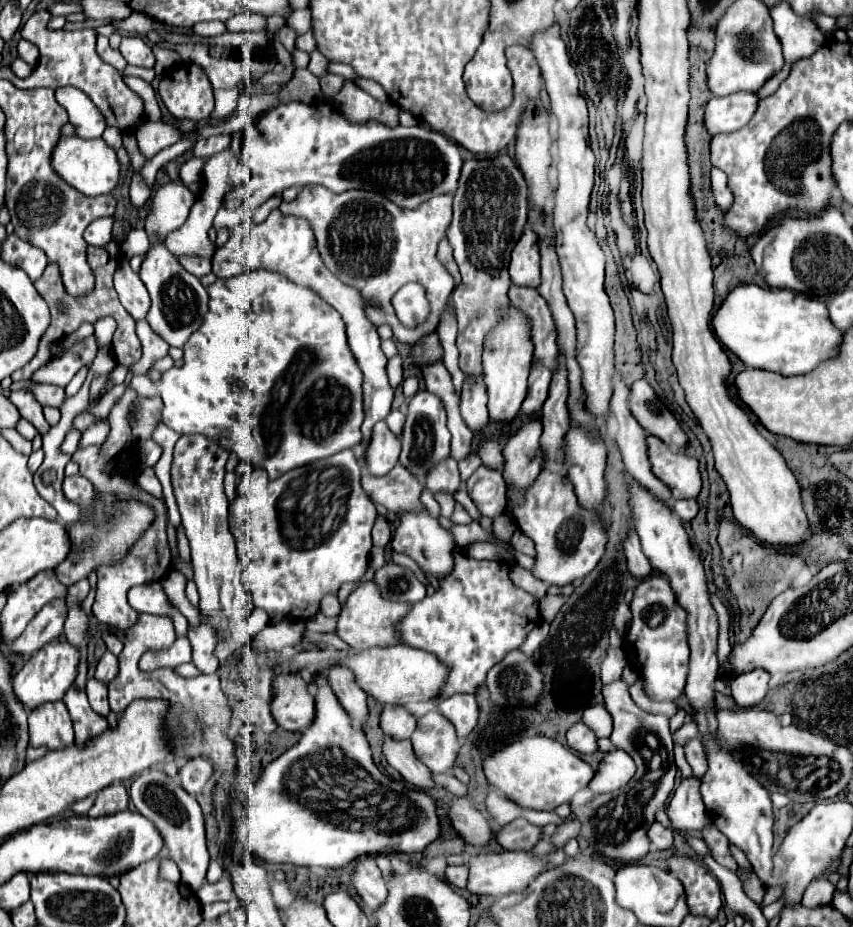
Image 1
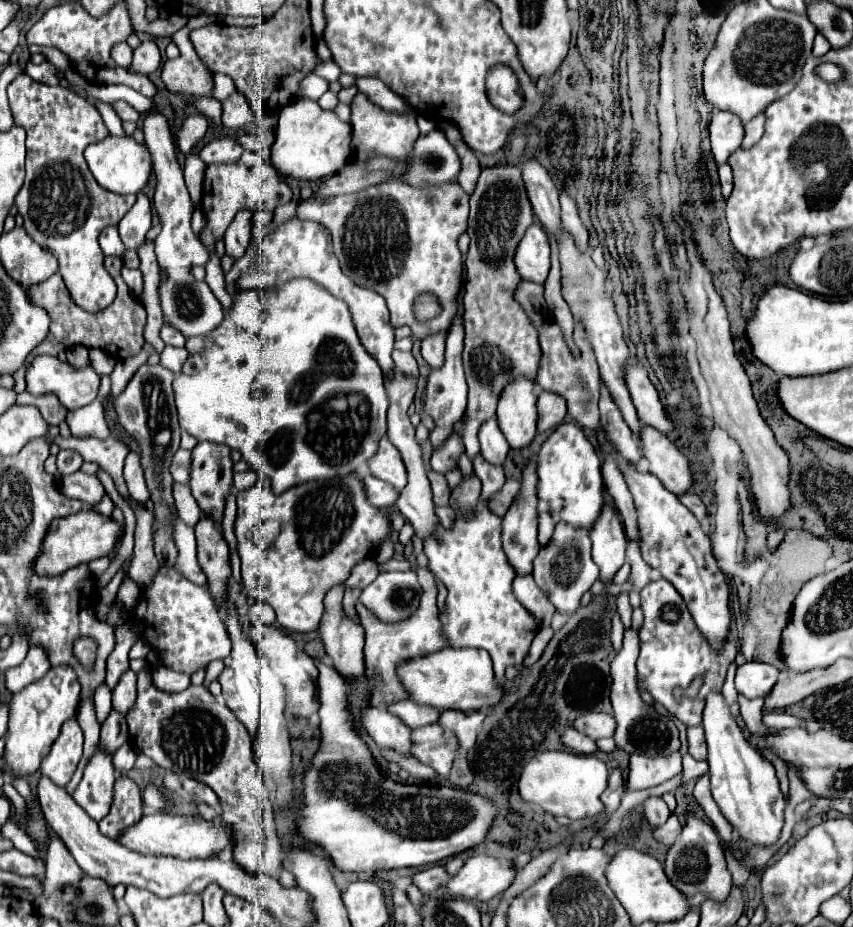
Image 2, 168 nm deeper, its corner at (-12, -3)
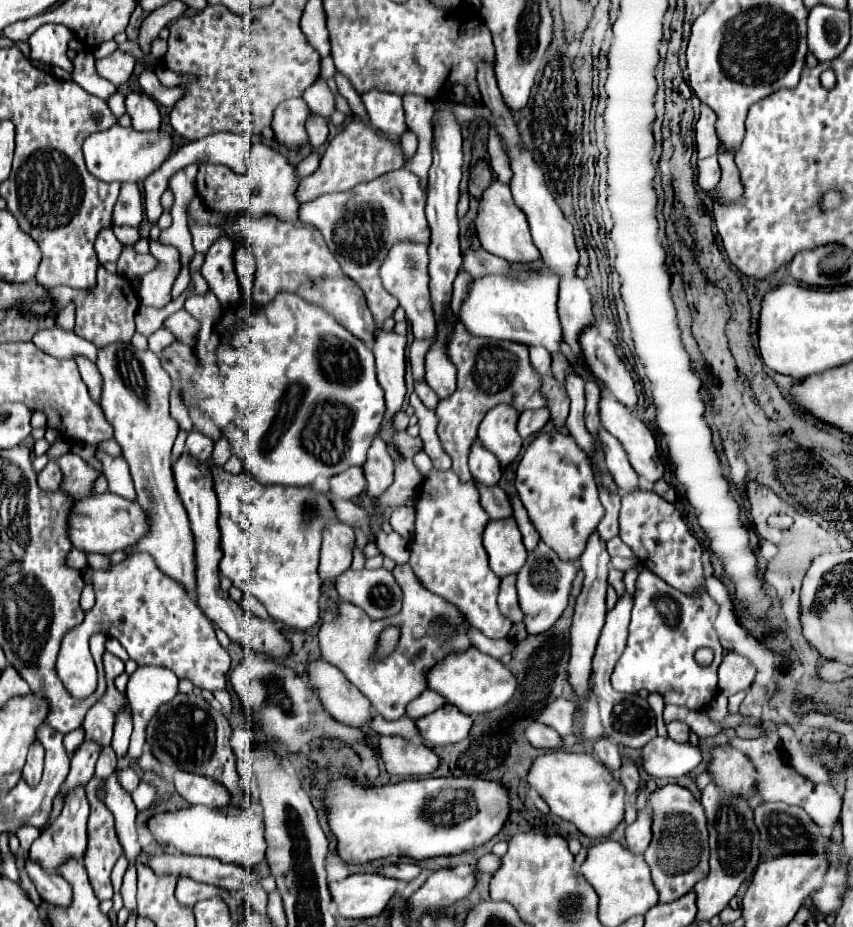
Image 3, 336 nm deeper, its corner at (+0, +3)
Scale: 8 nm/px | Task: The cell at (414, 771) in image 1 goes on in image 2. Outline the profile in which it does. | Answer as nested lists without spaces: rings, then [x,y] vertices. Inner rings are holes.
[[[369,706],[361,718],[369,736],[377,742],[379,748],[395,750],[403,756],[411,756],[411,730],[389,714],[385,708]]]

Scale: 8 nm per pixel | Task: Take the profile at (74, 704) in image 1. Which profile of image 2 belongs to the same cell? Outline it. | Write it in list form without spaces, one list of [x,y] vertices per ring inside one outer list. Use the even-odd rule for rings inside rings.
[[[101,744],[95,746],[93,756],[89,758],[83,780],[73,792],[73,800],[95,820],[99,822],[111,808],[113,802],[113,784],[115,784],[113,754],[109,754]]]

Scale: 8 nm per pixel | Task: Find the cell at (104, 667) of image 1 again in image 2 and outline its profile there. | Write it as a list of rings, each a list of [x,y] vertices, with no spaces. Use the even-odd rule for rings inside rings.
[[[127,670],[121,678],[119,678],[119,682],[117,682],[117,686],[113,688],[113,706],[117,706],[119,710],[121,710],[121,714],[125,714],[127,712],[127,708],[129,708],[129,704],[135,700],[135,682],[137,682],[137,676],[135,676],[135,672],[133,670]]]

